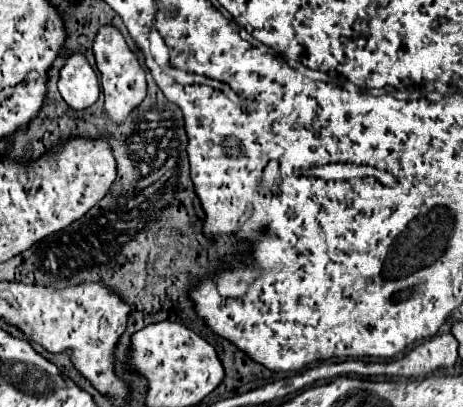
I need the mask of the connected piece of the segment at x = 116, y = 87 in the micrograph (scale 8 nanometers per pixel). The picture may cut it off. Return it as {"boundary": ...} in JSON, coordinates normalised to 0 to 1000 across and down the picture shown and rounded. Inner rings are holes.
{"boundary":[[[227,59],[210,74],[210,88],[201,98],[201,133],[205,133],[210,172],[218,177],[218,211],[222,211],[222,231],[227,231],[231,285],[244,300],[266,300],[283,280],[283,265],[296,265],[317,231],[313,172],[300,157],[292,128],[266,98],[261,79],[240,59]]]}

